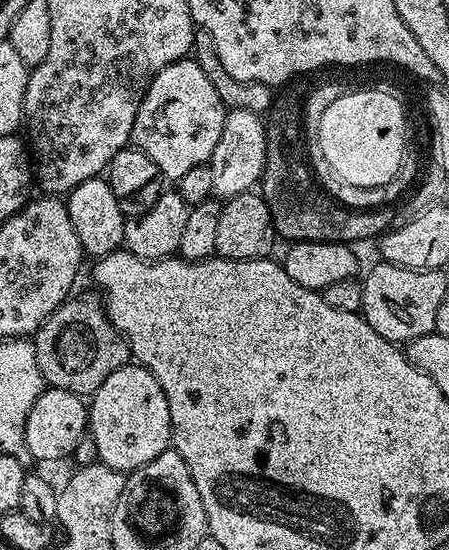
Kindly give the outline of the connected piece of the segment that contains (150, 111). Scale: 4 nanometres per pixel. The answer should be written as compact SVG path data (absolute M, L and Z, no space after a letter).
M193 58L177 60L164 66L164 70L156 74L156 78L146 89L146 96L142 99L142 105L136 114L132 137L133 147L148 154L148 158L152 158L156 166L160 166L163 177L167 181L176 182L181 176L188 174L188 170L210 163L212 150L216 150L216 142L220 142L220 130L224 130L224 118L227 111L220 94L216 94L216 86L208 82L208 77L204 75L204 70L200 70L197 62Z

